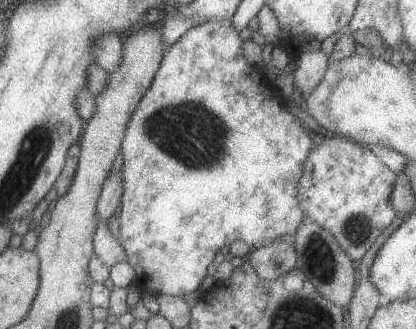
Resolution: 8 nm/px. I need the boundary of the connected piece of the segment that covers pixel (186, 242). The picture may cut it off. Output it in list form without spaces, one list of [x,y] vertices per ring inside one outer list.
[[[212,17],[210,21],[188,29],[173,45],[169,46],[150,88],[128,119],[121,144],[123,196],[119,209],[120,236],[118,240],[126,251],[127,261],[136,272],[135,284],[144,287],[146,291],[154,295],[161,293],[183,297],[185,294],[198,291],[208,275],[208,268],[214,262],[214,256],[224,244],[230,246],[236,240],[243,240],[252,248],[256,248],[270,242],[291,239],[297,228],[305,222],[304,213],[299,205],[298,183],[304,163],[309,158],[316,140],[313,134],[304,128],[304,124],[288,110],[280,94],[277,96],[277,92],[274,92],[273,97],[273,92],[274,88],[269,83],[264,68],[248,64],[242,50],[242,39],[232,26],[231,19]]]

